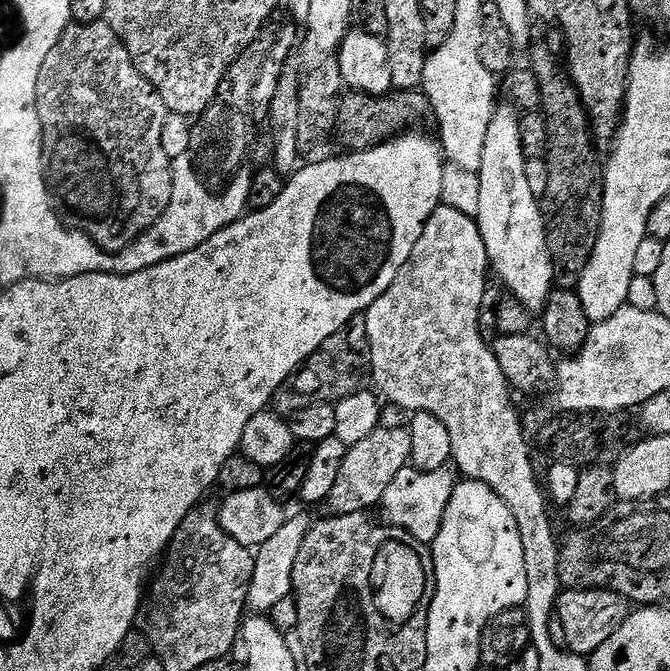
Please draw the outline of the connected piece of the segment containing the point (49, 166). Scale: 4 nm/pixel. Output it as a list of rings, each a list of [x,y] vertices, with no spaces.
[[[73,22],[42,62],[36,109],[44,131],[46,179],[53,201],[62,212],[64,207],[63,215],[95,244],[108,252],[122,251],[161,216],[172,197],[174,164],[162,150],[162,122],[169,114],[163,98],[142,78],[111,24]]]

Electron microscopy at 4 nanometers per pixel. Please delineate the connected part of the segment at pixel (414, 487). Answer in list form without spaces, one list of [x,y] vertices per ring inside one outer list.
[[[405,466],[398,469],[390,486],[386,486],[382,497],[384,512],[389,516],[387,519],[395,527],[407,530],[420,545],[431,545],[440,529],[440,522],[444,517],[444,510],[450,500],[452,489],[457,483],[457,473],[448,466],[431,470],[425,470],[420,466]]]

